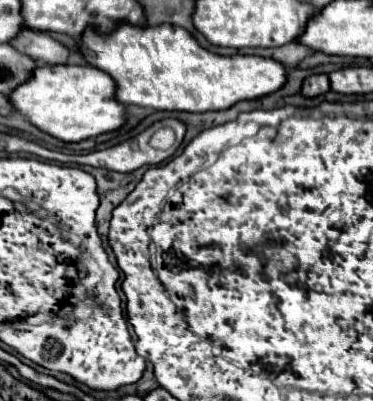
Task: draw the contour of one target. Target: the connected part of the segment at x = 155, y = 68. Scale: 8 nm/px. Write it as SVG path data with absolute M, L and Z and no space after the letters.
M167 23L157 27L121 25L113 35L103 37L89 29L81 37L81 53L91 65L115 79L117 101L157 111L221 111L239 101L253 101L275 93L287 81L283 63L275 59L259 55L215 55L203 49L189 31Z

